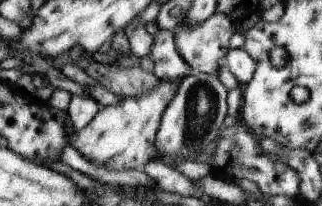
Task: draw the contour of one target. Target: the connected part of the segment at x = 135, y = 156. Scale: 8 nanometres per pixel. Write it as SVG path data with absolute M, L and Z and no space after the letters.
M161 81L153 90L150 90L146 95L140 97L134 97L133 99L120 98L121 102L116 106L106 106L99 108L95 118L91 120L87 126L84 126L81 130L76 133L75 140L72 145L90 162L94 165L99 165L110 170L133 170L133 168L141 169L144 168L149 162L158 161L156 160L159 156L158 150L156 149L156 134L159 130L161 117L163 111L168 107L169 98L173 98L176 90L178 89L179 81L177 83L168 83Z

